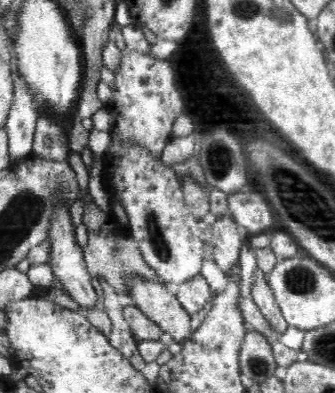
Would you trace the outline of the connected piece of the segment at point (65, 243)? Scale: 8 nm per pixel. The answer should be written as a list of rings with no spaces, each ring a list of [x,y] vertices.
[[[62,208],[57,217],[58,219],[53,221],[53,231],[48,237],[51,242],[51,251],[47,259],[56,277],[54,284],[65,291],[65,294],[69,294],[79,304],[79,307],[93,307],[97,305],[97,294],[95,293],[96,288],[91,284],[91,275],[85,264],[85,248],[76,244],[75,227],[71,223],[71,216],[70,213],[67,213],[67,209]]]

